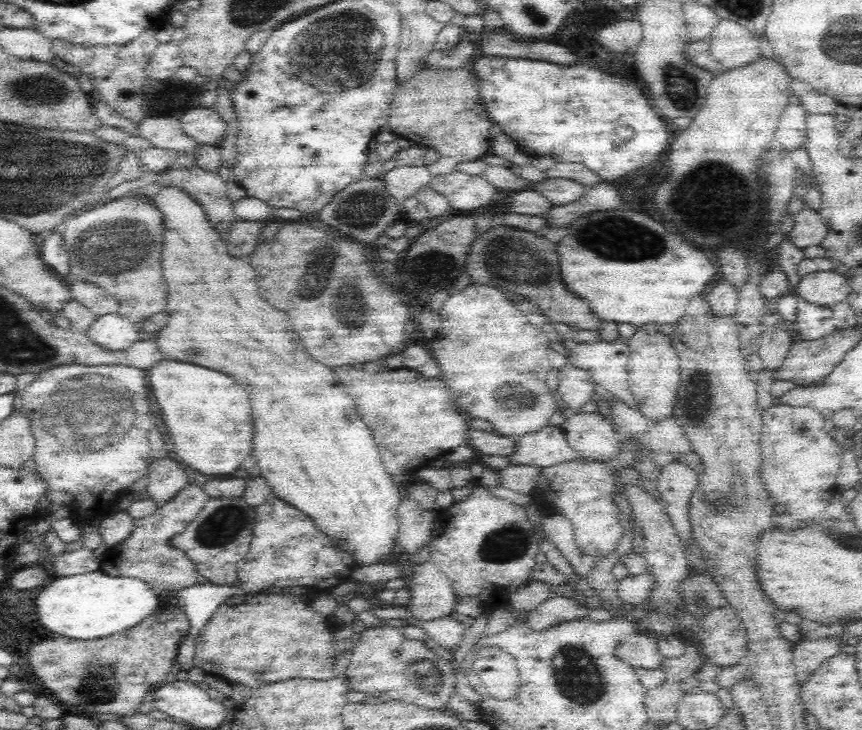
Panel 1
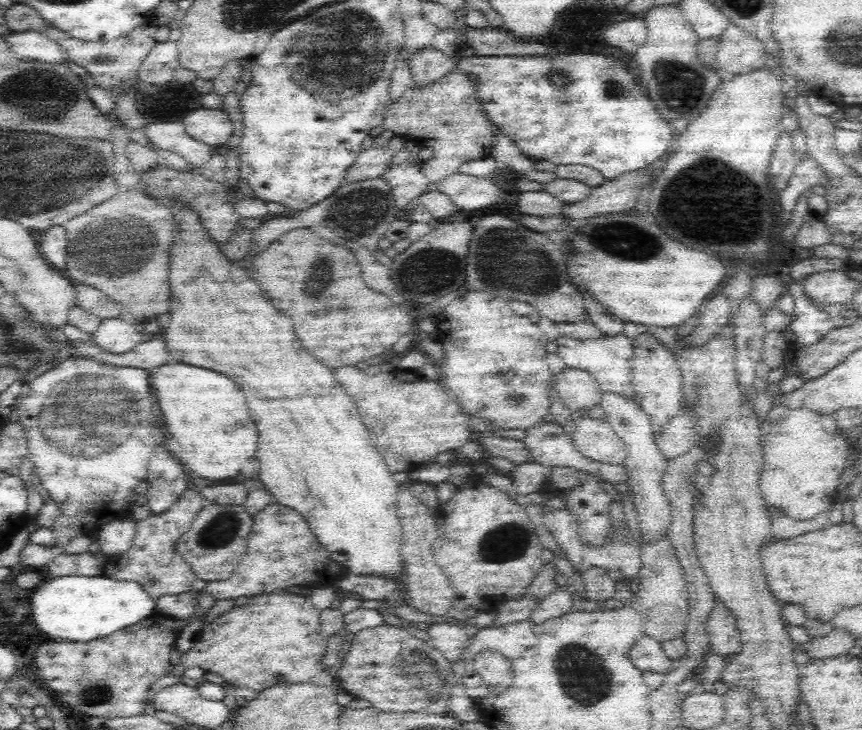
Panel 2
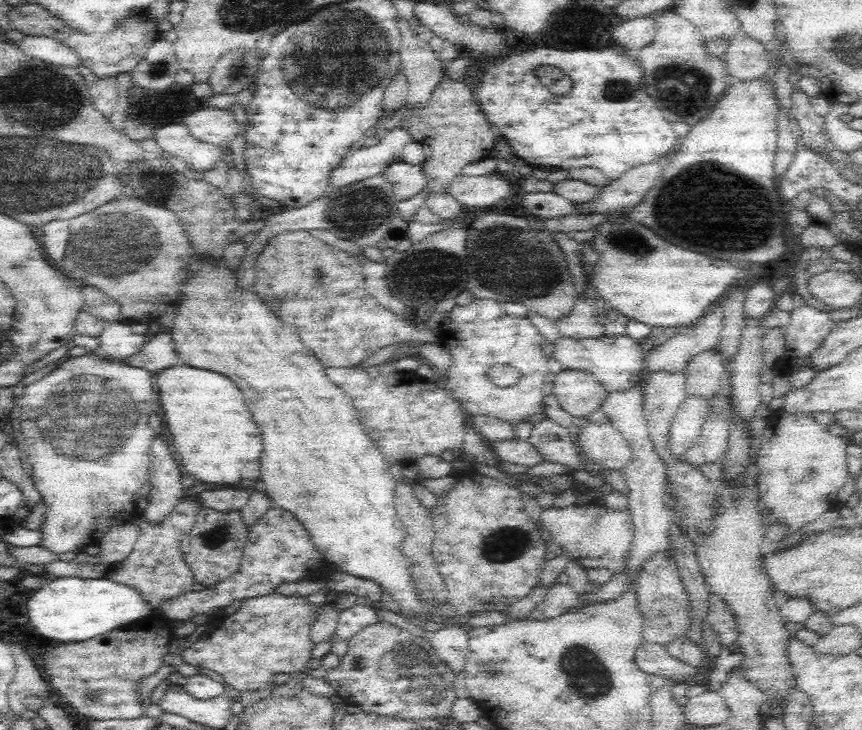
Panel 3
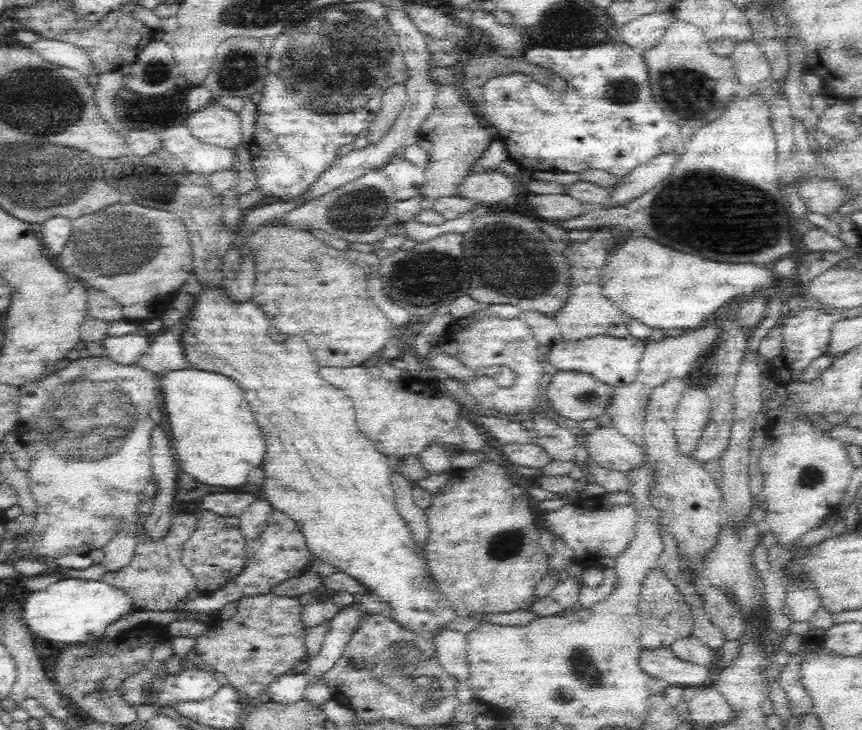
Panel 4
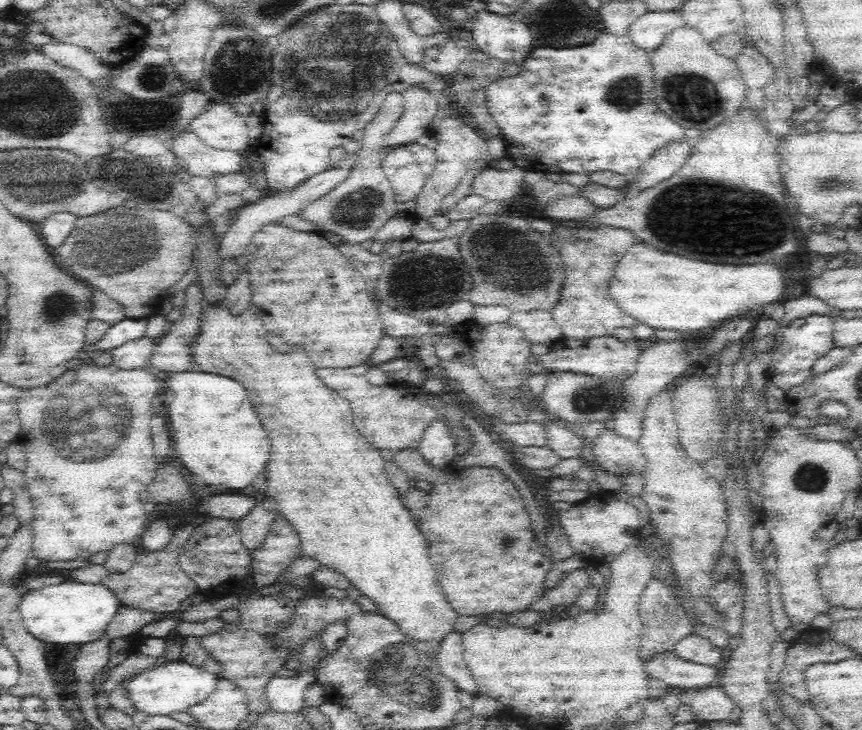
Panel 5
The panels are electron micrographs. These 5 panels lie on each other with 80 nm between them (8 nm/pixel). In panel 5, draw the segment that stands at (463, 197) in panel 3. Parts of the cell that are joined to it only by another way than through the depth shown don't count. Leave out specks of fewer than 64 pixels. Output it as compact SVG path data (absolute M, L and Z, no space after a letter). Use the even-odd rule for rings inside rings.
M516 166L510 170L485 168L476 174L471 194L482 196L488 201L509 202L526 188L526 174L526 170Z

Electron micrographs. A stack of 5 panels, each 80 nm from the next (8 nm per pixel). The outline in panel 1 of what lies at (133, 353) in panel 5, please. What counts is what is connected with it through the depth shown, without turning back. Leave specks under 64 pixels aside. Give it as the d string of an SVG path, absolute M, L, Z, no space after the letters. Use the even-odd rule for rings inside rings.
M119 313L97 317L86 334L92 342L112 352L126 350L144 337L139 324L122 318Z

